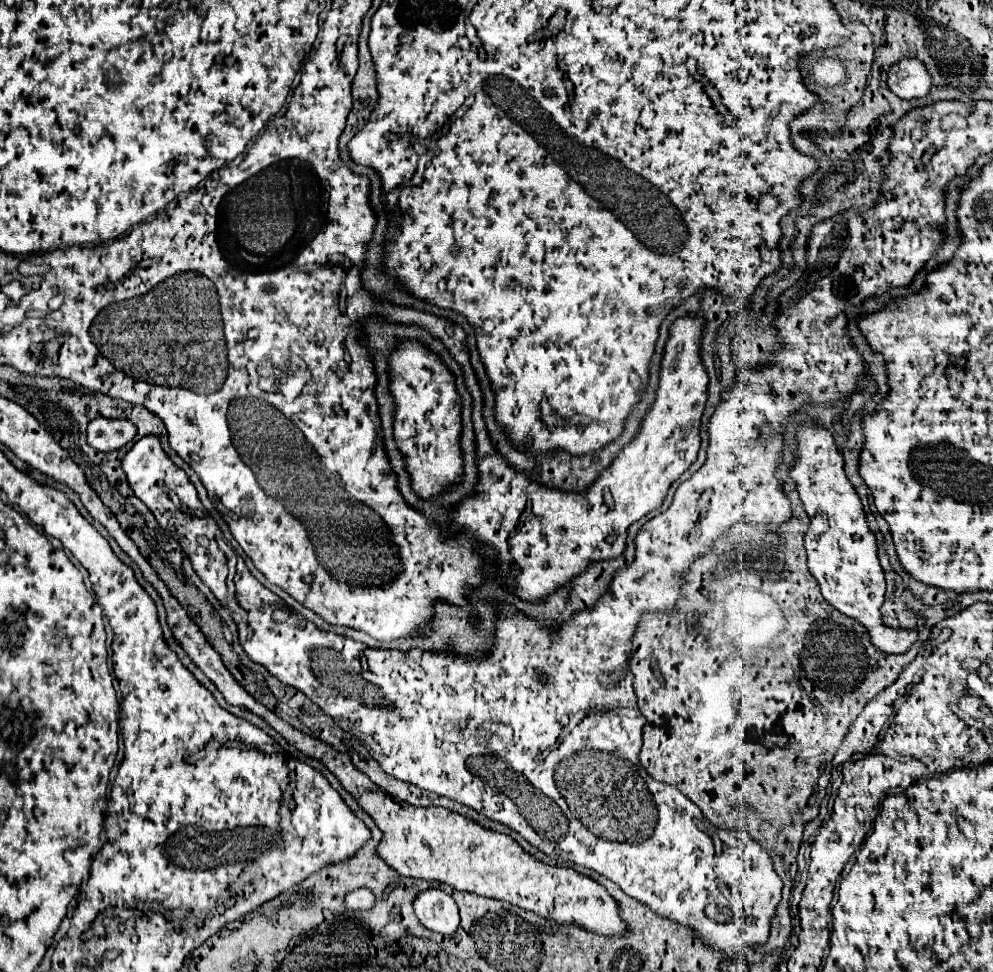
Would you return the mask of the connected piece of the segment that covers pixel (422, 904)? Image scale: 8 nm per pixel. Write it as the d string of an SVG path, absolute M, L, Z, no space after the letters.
M428 888L426 892L420 892L416 896L414 914L428 930L446 936L454 934L460 926L458 906L454 904L454 898L438 888Z

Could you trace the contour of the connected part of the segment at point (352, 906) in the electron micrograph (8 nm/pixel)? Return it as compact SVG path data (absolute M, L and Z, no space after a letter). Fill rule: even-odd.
M356 888L344 896L344 904L348 910L370 910L376 904L376 896L368 888Z

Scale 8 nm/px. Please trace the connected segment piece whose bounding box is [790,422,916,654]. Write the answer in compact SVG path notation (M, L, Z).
M808 422L800 430L800 446L796 450L798 460L790 470L790 476L798 484L798 494L804 510L810 516L810 528L806 534L808 568L822 588L822 596L842 614L858 620L870 634L876 648L886 654L906 652L916 632L885 626L880 620L880 606L884 602L884 572L878 560L876 536L868 526L862 502L844 474L844 460L828 430Z

